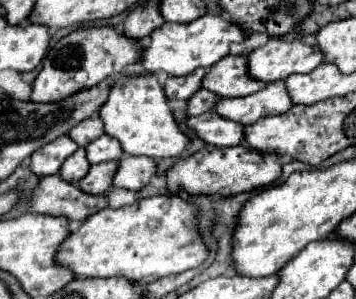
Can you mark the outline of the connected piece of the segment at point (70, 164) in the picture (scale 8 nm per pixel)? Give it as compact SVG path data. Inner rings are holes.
M79 148L75 154L71 154L65 162L63 162L63 166L61 166L61 178L63 180L67 180L67 182L71 182L71 184L77 184L79 180L83 180L85 176L87 176L87 172L89 172L89 160L87 160L87 156L85 156L85 150L83 148Z

